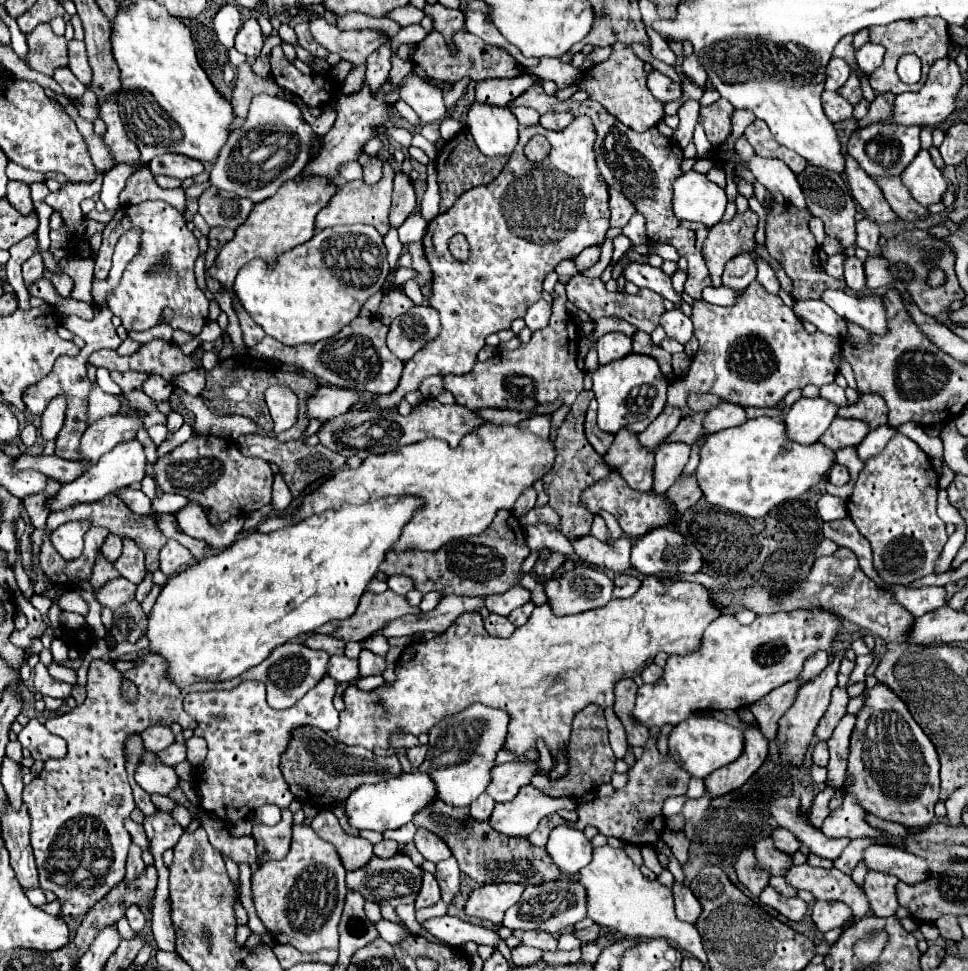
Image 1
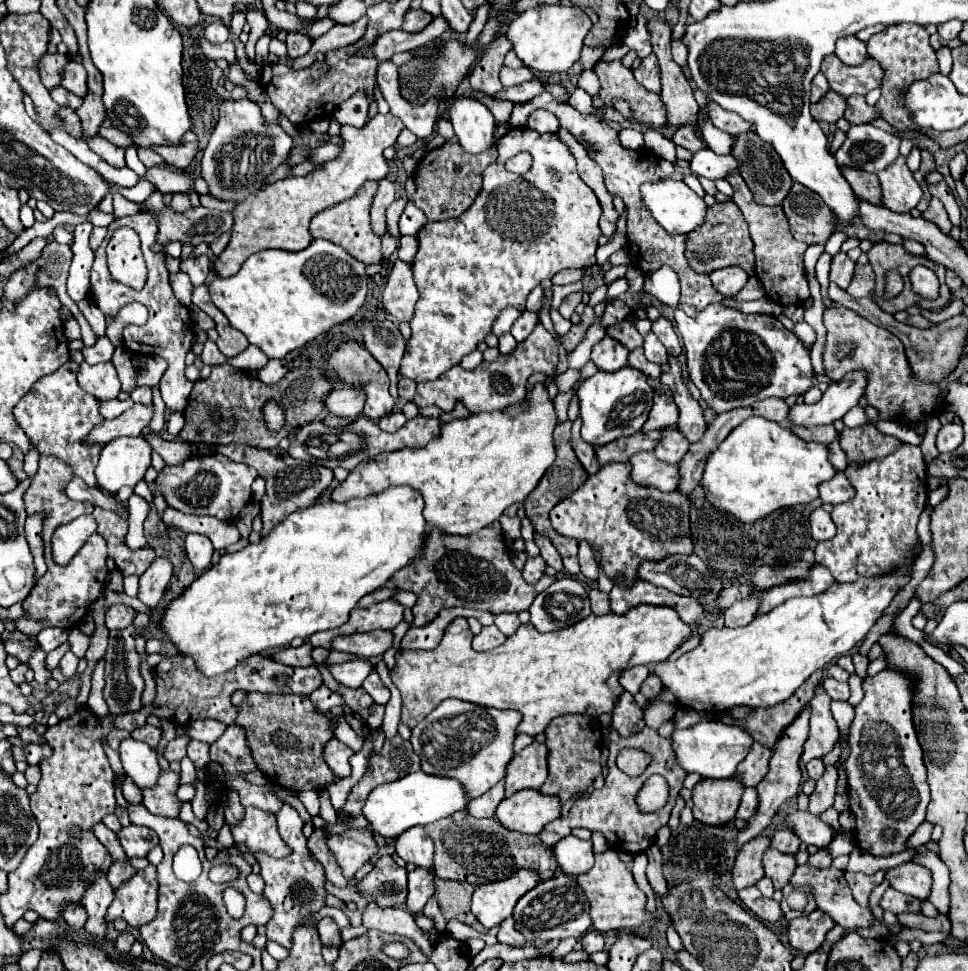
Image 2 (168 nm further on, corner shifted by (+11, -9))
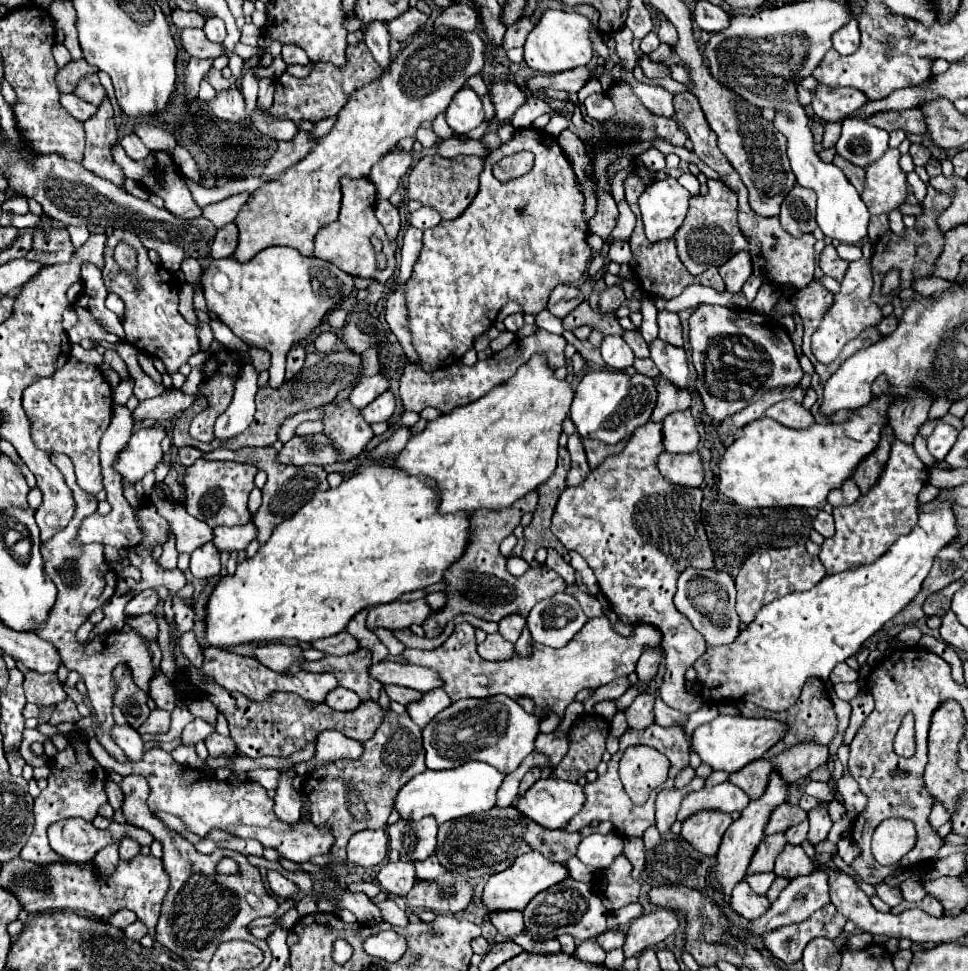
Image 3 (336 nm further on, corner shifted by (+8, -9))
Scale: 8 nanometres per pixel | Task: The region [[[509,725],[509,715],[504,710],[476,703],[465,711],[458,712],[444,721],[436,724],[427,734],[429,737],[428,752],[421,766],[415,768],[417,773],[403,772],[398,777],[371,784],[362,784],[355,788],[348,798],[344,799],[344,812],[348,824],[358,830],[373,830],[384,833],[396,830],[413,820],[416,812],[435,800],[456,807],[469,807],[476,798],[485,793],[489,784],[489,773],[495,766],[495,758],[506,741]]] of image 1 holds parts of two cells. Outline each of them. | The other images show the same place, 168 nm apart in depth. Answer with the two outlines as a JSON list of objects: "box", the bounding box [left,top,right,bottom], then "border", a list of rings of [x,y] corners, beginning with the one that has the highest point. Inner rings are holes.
[{"box":[415,703,509,807],"border":[[[476,703],[465,711],[458,712],[444,721],[436,724],[427,734],[429,737],[428,752],[421,766],[415,768],[417,773],[430,776],[436,788],[436,799],[456,807],[469,807],[476,798],[485,793],[489,784],[489,773],[495,766],[495,758],[506,741],[509,725],[509,715],[504,710]]]},{"box":[344,772,436,833],"border":[[[403,772],[398,777],[371,784],[362,784],[344,799],[344,812],[348,824],[358,830],[384,833],[396,830],[413,820],[416,812],[436,799],[436,788],[428,774]]]}]

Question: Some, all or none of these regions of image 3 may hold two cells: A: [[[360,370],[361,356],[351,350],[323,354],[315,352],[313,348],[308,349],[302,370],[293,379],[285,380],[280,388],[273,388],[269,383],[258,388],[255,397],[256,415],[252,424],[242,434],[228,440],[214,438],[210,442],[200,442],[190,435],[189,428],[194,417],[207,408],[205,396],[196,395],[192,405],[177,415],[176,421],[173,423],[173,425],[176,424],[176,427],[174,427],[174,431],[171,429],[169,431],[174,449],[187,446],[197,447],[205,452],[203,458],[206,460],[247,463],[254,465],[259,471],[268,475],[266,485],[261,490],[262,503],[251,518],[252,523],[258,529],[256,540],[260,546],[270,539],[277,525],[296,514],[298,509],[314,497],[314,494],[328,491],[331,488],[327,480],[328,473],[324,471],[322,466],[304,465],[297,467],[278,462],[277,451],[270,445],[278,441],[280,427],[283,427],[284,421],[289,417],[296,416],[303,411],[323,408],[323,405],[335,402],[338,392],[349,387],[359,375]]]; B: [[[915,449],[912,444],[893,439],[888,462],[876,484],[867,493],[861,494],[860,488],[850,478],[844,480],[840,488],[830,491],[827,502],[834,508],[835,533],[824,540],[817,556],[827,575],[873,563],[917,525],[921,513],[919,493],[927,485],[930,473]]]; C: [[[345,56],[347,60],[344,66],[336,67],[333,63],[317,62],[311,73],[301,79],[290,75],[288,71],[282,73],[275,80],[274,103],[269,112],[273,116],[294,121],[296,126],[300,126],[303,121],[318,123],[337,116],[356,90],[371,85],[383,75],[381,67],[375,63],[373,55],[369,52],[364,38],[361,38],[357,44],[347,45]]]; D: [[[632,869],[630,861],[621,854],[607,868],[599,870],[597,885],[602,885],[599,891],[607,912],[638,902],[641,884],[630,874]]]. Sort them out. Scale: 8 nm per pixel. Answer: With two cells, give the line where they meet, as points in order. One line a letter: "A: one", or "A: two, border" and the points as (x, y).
A: two, border (269, 446), (240, 447), (236, 450), (217, 447), (205, 453)
B: two, border (861, 494), (850, 504), (834, 508)
C: one
D: one

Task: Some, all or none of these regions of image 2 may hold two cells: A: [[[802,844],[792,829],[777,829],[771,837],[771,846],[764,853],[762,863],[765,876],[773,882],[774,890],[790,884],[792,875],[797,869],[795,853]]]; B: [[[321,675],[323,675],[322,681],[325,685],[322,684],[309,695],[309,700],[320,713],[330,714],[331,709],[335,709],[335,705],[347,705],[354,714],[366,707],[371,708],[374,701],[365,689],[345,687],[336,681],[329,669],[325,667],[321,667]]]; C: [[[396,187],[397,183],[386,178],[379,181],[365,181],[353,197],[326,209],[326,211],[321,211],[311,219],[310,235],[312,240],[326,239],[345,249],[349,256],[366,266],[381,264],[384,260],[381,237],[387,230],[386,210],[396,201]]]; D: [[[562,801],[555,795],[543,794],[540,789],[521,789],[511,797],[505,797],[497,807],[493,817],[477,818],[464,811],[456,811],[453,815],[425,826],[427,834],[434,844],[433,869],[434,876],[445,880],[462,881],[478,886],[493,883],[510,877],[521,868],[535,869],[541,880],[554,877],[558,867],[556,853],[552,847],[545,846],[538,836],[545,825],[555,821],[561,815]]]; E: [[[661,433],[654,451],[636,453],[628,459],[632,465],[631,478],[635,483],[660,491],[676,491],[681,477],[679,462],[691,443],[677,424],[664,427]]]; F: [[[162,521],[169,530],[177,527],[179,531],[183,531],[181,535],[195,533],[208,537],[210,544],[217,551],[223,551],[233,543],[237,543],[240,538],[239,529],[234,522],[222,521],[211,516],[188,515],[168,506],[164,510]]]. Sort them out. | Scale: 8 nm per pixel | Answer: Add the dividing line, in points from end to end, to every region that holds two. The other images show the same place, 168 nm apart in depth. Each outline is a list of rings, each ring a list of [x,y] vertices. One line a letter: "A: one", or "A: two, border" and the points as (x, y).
A: two, border (770, 848), (777, 848), (782, 852), (794, 855)
B: two, border (325, 685), (337, 692), (343, 698), (345, 704)
C: two, border (376, 181), (376, 191), (369, 208), (369, 220), (372, 230), (380, 238)
D: two, border (493, 816), (507, 828), (537, 835)
E: two, border (654, 451), (658, 460), (678, 464)
F: one

